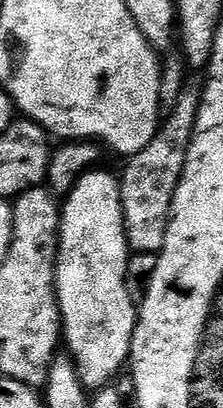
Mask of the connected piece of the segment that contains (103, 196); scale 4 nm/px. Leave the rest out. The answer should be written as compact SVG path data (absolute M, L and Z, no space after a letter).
M97 167L84 173L76 180L71 193L67 194L62 205L62 216L60 219L60 254L56 260L56 297L60 300L60 319L62 322L62 341L73 361L76 362L78 371L85 389L99 391L109 384L112 376L115 378L121 372L120 368L127 366L132 351L132 336L136 330L136 319L138 316L137 302L132 302L133 290L128 284L128 259L130 250L128 247L128 236L124 230L124 208L122 207L122 195L120 194L120 177L117 174L107 173L104 167Z

